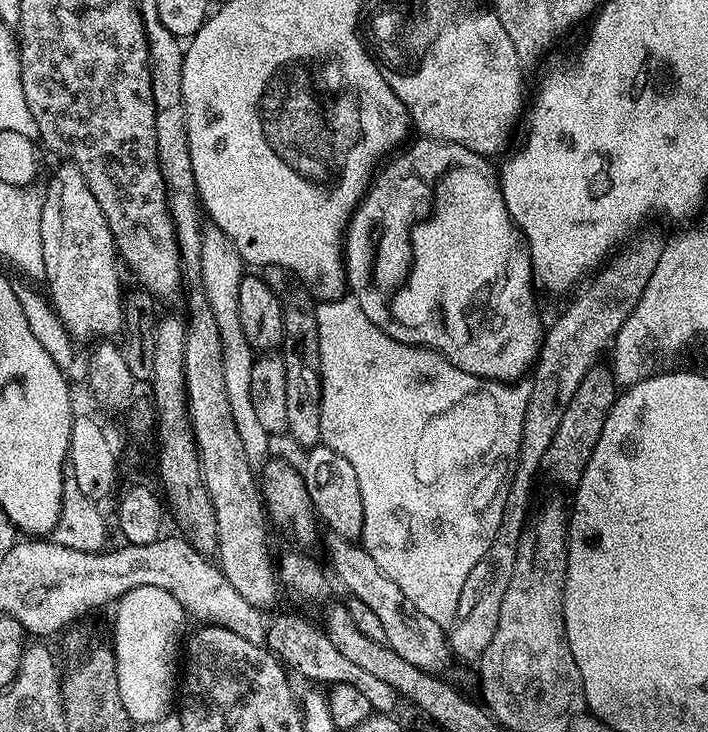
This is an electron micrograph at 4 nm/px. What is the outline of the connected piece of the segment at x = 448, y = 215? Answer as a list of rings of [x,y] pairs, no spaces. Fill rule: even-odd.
[[[420,138],[417,144],[411,144],[409,143],[399,154],[393,155],[389,159],[393,160],[373,175],[364,199],[353,212],[352,219],[348,221],[348,226],[344,230],[342,259],[347,291],[366,314],[366,318],[370,318],[370,322],[374,322],[374,326],[378,326],[390,338],[403,344],[433,349],[462,370],[475,376],[483,376],[486,380],[519,381],[523,377],[520,375],[524,371],[527,373],[535,365],[546,328],[544,324],[540,325],[540,316],[536,313],[536,296],[532,293],[532,253],[529,252],[524,237],[520,235],[519,228],[508,213],[499,179],[493,175],[492,168],[488,165],[489,161],[480,153],[472,152],[464,144],[450,144],[447,140],[431,138]]]

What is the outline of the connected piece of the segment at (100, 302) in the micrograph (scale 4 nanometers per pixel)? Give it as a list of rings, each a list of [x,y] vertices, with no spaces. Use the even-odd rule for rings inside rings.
[[[70,162],[61,165],[48,184],[48,193],[43,193],[40,205],[44,243],[42,252],[48,284],[46,292],[69,337],[76,339],[77,336],[80,340],[88,341],[112,338],[124,327],[121,265],[112,242],[112,232],[102,214],[102,206],[98,206],[98,198],[90,194],[90,186],[86,184],[82,170]]]

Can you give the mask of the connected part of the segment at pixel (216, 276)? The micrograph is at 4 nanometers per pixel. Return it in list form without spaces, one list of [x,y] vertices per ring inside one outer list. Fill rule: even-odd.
[[[210,226],[203,233],[199,283],[218,323],[223,346],[222,370],[226,381],[226,399],[230,402],[230,414],[234,414],[234,426],[238,426],[238,438],[242,438],[242,450],[246,450],[246,462],[252,472],[259,474],[263,472],[265,464],[270,459],[268,453],[270,434],[264,429],[262,422],[258,422],[258,414],[254,414],[254,398],[250,398],[250,370],[254,370],[254,362],[258,356],[246,340],[245,331],[242,330],[242,320],[239,317],[238,292],[246,275],[246,265],[234,242],[220,228]]]

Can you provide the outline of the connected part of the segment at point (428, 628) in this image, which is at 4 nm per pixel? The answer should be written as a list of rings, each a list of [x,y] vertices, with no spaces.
[[[332,538],[328,548],[332,551],[332,568],[338,579],[344,583],[349,597],[361,600],[382,622],[383,643],[394,650],[400,658],[406,658],[419,668],[428,668],[440,660],[440,652],[449,651],[446,628],[443,623],[419,612],[413,604],[408,603],[406,594],[380,567],[374,558],[359,543],[341,538]]]

